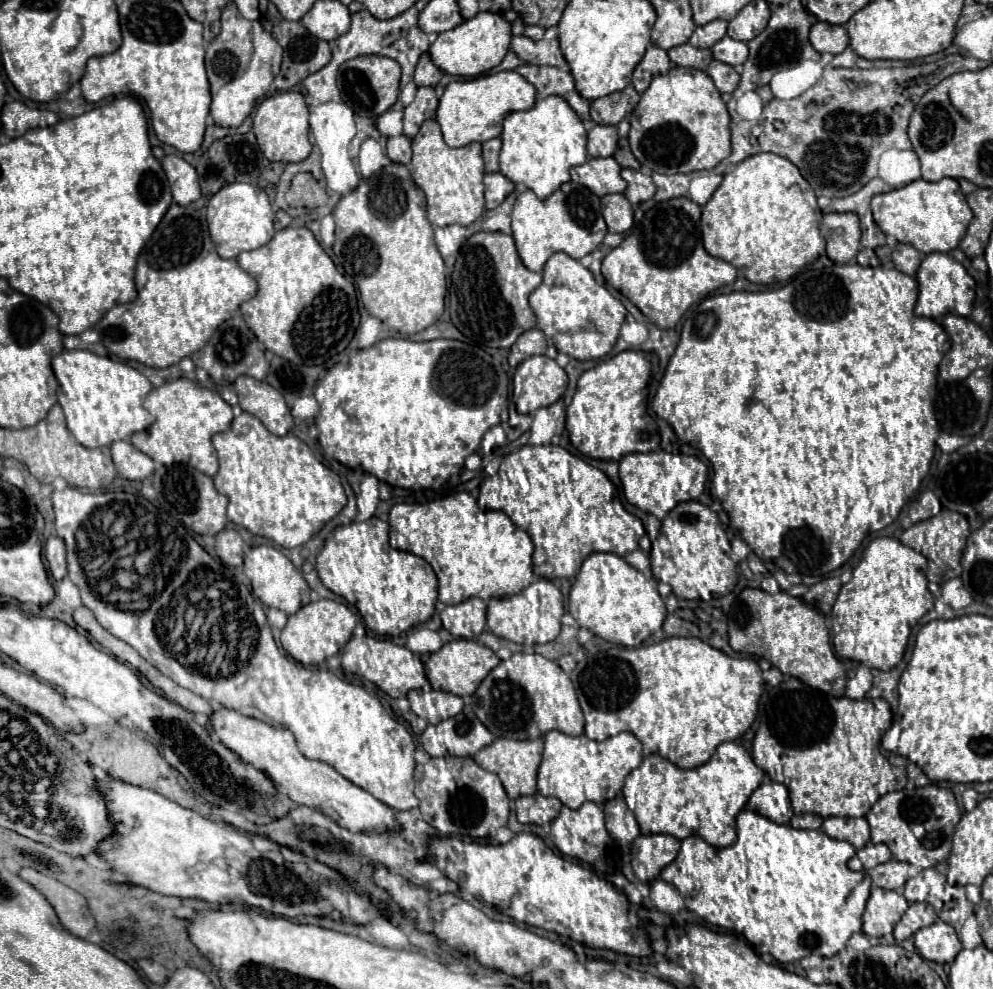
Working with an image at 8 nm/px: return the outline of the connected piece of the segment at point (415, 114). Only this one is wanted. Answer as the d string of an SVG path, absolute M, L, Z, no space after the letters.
M418 87L414 101L404 109L404 135L414 137L426 119L434 119L438 97L434 87Z

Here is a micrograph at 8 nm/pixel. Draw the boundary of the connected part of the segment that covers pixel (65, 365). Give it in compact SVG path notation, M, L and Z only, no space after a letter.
M64 349L52 359L52 369L58 379L56 404L62 407L76 443L84 447L112 445L114 441L130 439L132 433L154 423L154 417L142 405L152 383L128 363L100 357L86 349Z

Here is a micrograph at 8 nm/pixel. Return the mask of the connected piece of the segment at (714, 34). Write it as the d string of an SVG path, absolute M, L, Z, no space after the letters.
M714 19L702 27L696 27L692 37L690 37L690 45L692 47L704 47L704 49L710 49L716 41L720 41L724 35L726 35L726 27L728 27L728 21L724 19Z

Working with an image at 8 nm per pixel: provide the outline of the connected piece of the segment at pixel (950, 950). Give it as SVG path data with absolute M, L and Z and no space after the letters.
M936 919L932 925L920 929L914 935L914 945L918 949L918 953L928 959L928 961L936 961L936 963L952 963L954 957L962 951L962 943L956 935L956 931L952 929L952 925Z

